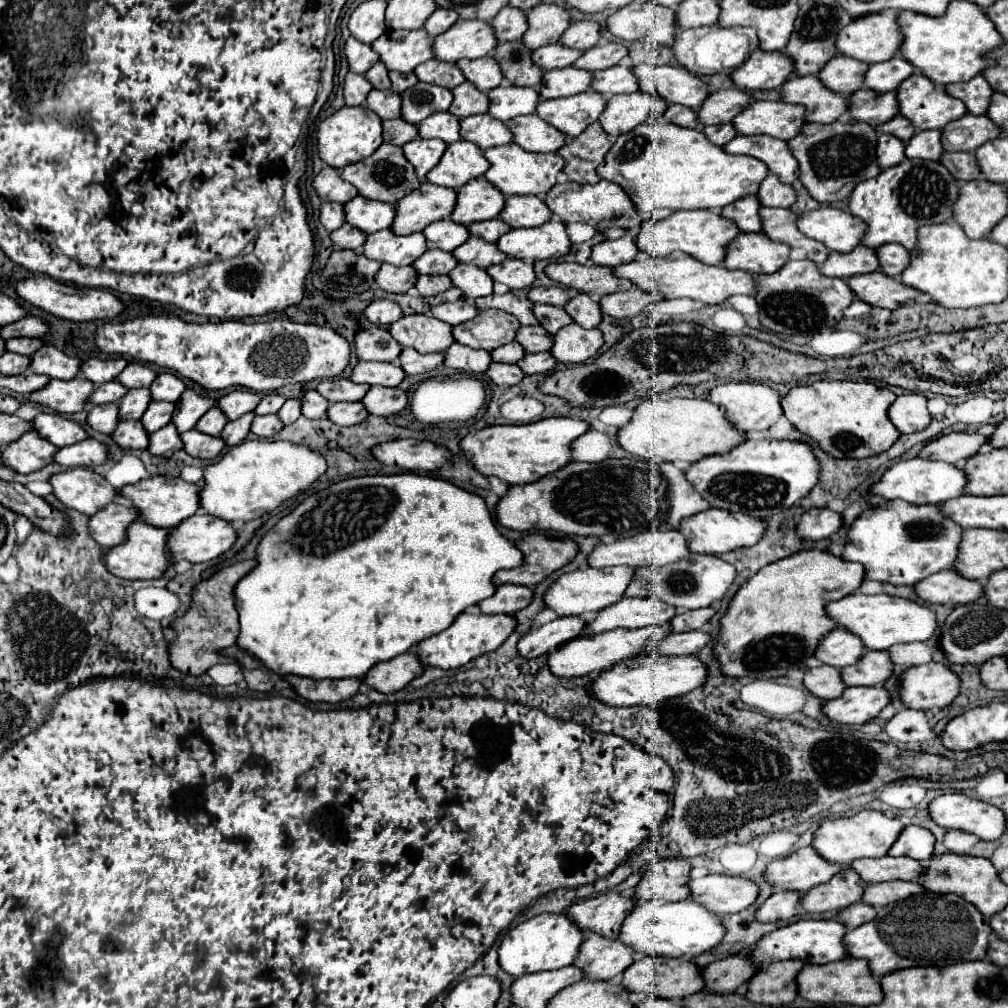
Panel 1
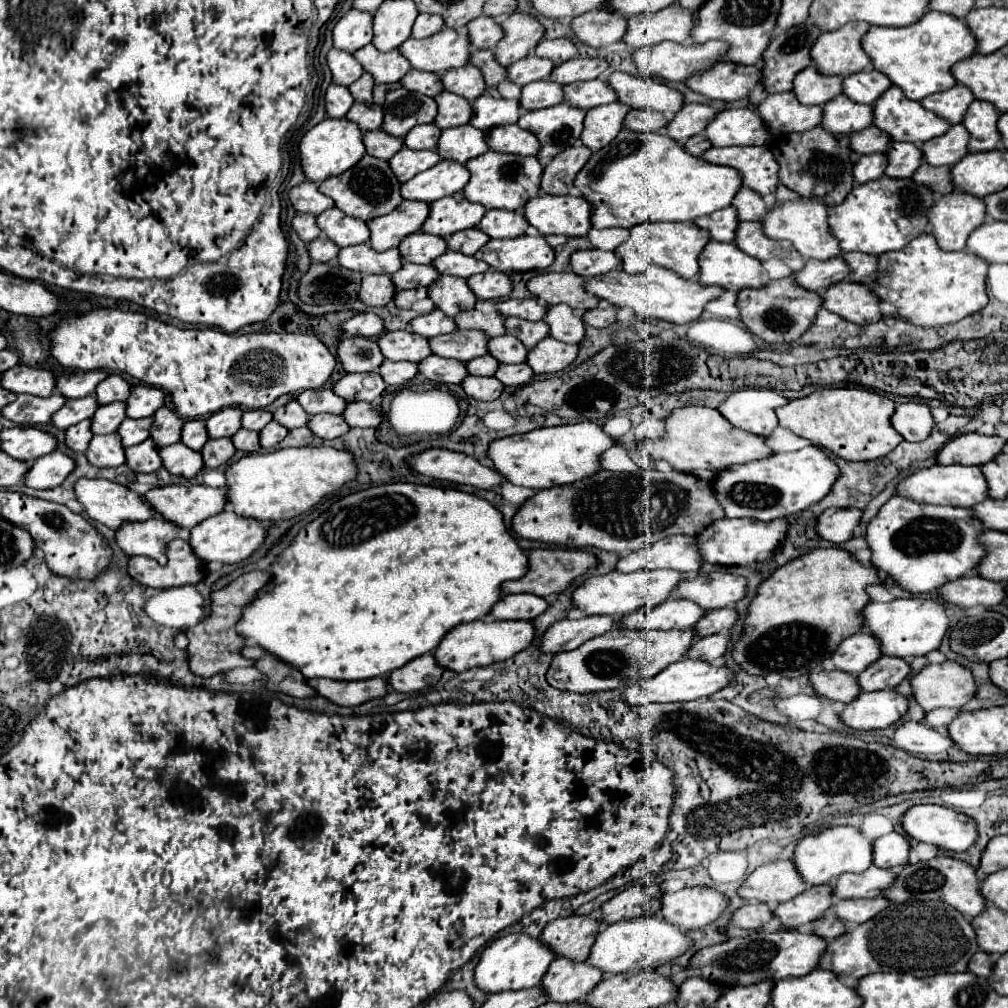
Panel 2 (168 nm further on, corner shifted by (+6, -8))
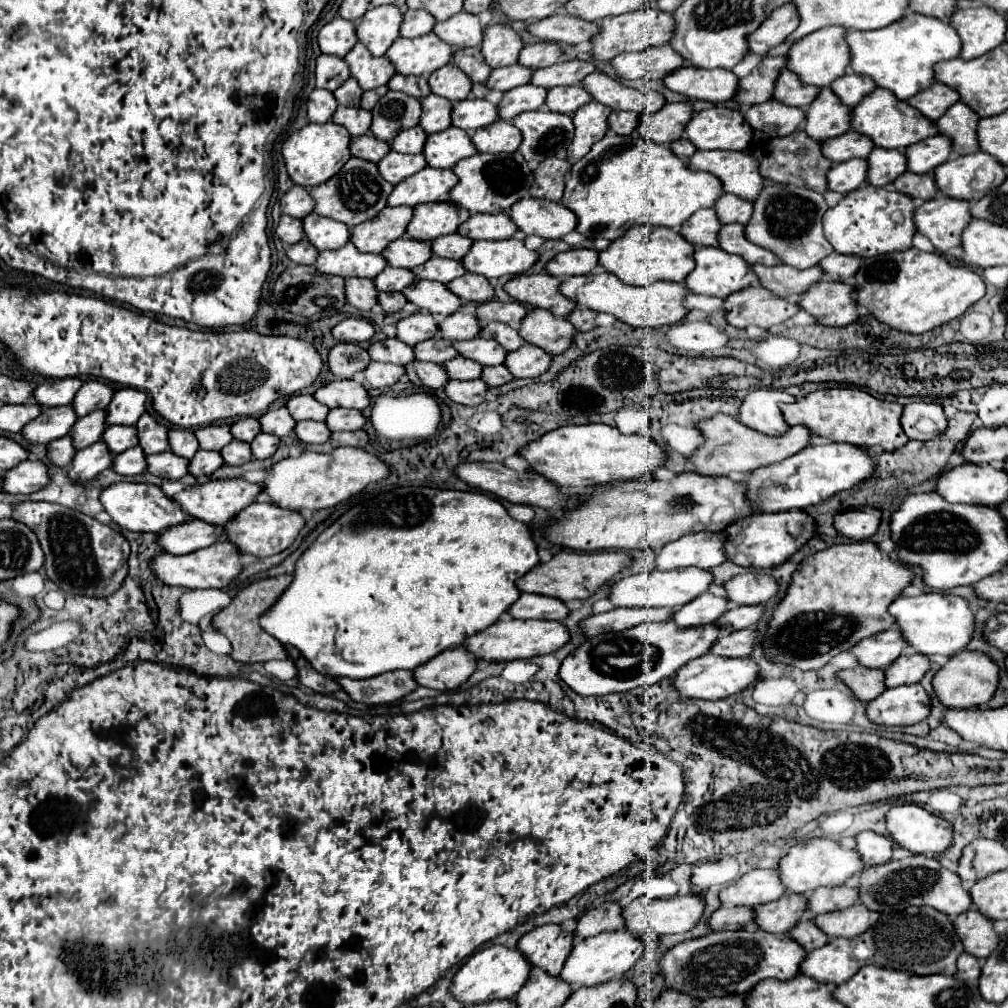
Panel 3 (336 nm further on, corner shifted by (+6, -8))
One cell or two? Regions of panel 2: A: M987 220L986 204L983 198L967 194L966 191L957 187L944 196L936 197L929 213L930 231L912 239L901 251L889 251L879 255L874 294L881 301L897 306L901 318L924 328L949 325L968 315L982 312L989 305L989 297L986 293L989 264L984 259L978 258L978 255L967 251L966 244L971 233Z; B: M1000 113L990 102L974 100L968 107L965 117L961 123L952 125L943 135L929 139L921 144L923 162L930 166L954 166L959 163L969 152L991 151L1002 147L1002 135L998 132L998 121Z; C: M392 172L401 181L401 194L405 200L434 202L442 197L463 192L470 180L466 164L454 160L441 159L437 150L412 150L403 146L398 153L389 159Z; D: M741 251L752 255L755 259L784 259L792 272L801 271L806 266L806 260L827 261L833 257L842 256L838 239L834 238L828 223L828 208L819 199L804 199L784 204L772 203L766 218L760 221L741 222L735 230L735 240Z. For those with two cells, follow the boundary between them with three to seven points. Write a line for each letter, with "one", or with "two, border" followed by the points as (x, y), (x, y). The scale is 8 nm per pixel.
A: two, border (930, 231), (942, 249), (949, 251), (965, 249)
B: two, border (961, 122), (969, 133), (970, 138), (967, 144), (969, 151)
C: two, border (441, 160), (406, 180), (403, 184)
D: two, border (761, 221), (762, 229), (767, 236), (775, 239), (786, 239), (807, 259)

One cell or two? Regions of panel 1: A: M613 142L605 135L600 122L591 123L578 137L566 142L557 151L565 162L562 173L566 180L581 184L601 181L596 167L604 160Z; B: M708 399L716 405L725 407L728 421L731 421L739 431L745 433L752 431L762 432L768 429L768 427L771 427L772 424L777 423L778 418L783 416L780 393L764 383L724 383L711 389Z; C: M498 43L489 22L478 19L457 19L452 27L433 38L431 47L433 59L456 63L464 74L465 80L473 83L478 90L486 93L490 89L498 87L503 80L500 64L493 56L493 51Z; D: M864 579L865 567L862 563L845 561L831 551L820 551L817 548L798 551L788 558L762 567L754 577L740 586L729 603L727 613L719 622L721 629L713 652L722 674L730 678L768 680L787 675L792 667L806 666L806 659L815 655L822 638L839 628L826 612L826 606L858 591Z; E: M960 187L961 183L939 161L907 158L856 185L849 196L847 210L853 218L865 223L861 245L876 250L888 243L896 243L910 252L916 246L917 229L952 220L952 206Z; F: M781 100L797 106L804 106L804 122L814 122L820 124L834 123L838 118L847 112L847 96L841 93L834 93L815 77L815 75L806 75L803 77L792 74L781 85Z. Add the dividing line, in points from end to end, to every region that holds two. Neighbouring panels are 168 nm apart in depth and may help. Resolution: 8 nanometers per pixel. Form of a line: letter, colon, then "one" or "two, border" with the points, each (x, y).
A: one
B: one
C: two, border (492, 56), (461, 58), (456, 63)
D: one
E: one
F: one

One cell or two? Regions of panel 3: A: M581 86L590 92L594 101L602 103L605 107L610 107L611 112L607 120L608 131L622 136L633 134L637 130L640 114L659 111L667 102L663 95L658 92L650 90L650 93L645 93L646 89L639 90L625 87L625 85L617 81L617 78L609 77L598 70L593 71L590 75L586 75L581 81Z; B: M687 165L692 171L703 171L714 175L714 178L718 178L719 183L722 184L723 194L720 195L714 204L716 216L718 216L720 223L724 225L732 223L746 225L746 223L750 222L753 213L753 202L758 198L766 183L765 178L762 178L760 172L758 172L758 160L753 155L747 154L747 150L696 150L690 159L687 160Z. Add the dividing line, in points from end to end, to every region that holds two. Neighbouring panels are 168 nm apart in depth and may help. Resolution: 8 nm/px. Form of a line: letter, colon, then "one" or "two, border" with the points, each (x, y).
A: two, border (611, 110), (633, 110), (639, 114)
B: two, border (723, 192), (735, 194), (743, 200), (752, 202)

